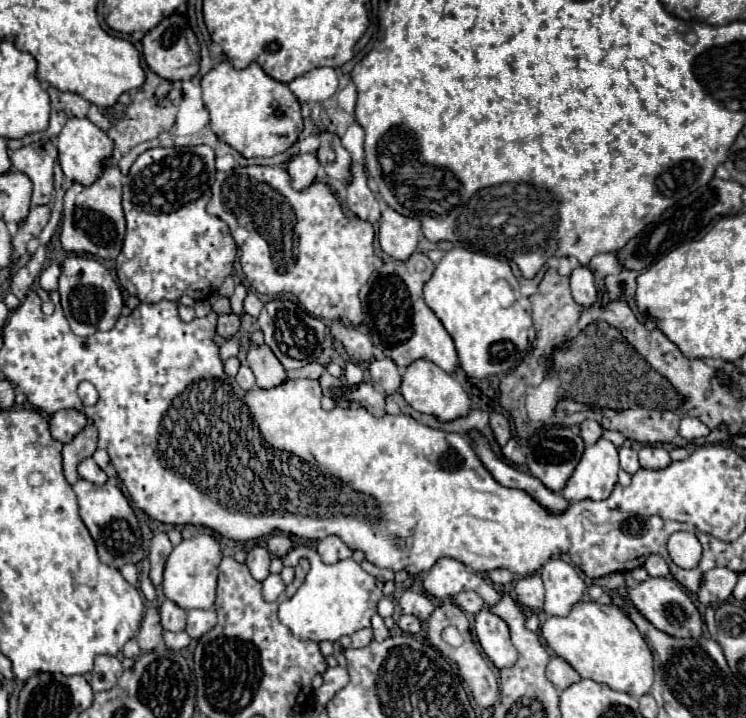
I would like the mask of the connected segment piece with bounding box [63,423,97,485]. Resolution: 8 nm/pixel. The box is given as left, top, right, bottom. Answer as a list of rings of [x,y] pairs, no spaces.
[[[87,423],[85,429],[63,447],[63,473],[71,485],[77,481],[79,463],[91,457],[95,449],[97,449],[97,429],[93,427],[93,423]]]

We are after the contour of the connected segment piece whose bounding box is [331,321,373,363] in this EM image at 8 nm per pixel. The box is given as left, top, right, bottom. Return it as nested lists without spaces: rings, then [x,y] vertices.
[[[335,321],[331,325],[333,339],[345,347],[347,355],[359,363],[369,361],[373,357],[373,343],[371,337],[355,327],[345,327],[341,321]]]

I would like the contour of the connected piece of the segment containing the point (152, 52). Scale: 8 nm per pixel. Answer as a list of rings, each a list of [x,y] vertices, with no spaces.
[[[171,13],[165,17],[157,27],[147,31],[147,35],[141,39],[143,43],[143,57],[151,71],[155,71],[159,77],[167,77],[169,81],[185,81],[197,75],[199,71],[199,43],[189,27],[189,21],[183,13]]]

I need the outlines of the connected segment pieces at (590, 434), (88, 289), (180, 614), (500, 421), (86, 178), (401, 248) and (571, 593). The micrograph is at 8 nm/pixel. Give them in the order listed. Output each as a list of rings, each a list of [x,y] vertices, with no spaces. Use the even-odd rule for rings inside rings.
[[[583,421],[579,427],[577,427],[577,433],[579,437],[585,441],[585,445],[593,445],[599,437],[601,437],[601,425],[597,421]]]
[[[67,257],[61,269],[59,293],[65,317],[71,325],[71,331],[81,337],[89,337],[97,331],[109,331],[121,315],[123,295],[117,281],[111,277],[105,265],[93,257]]]
[[[165,599],[165,603],[159,607],[159,615],[161,615],[161,625],[167,631],[183,631],[185,629],[185,611],[173,603],[171,599]]]
[[[491,413],[491,427],[495,431],[495,437],[497,437],[497,443],[503,447],[509,439],[511,439],[511,425],[509,425],[509,419],[501,413]]]
[[[71,117],[65,121],[59,133],[59,163],[61,163],[65,177],[69,177],[71,181],[89,185],[91,181],[95,181],[95,177],[99,177],[103,159],[111,155],[113,155],[113,141],[91,121],[79,119],[79,117]]]
[[[385,207],[379,219],[379,245],[391,259],[405,261],[419,243],[421,223],[413,217],[405,217],[391,207]]]
[[[551,559],[541,569],[541,579],[545,585],[545,607],[547,615],[569,615],[571,607],[581,601],[585,593],[585,583],[579,579],[575,569],[563,559]]]

